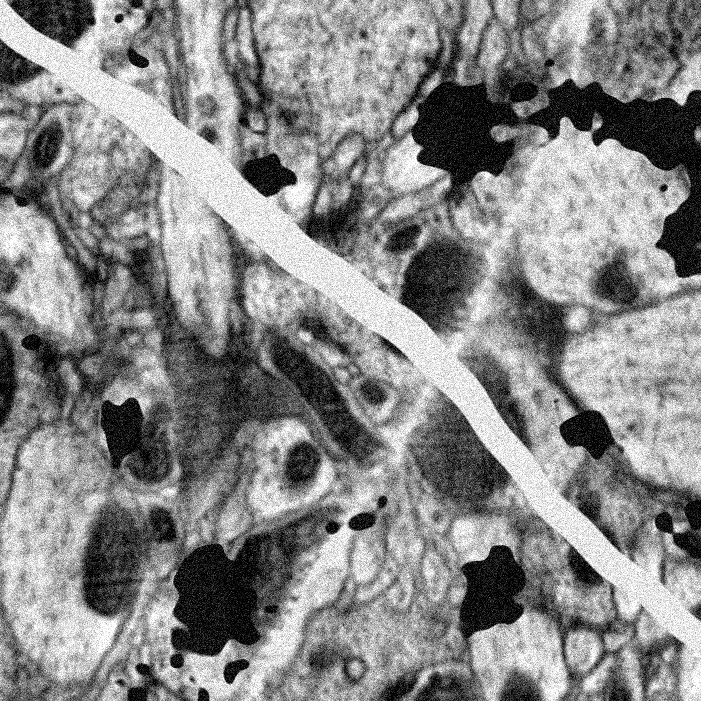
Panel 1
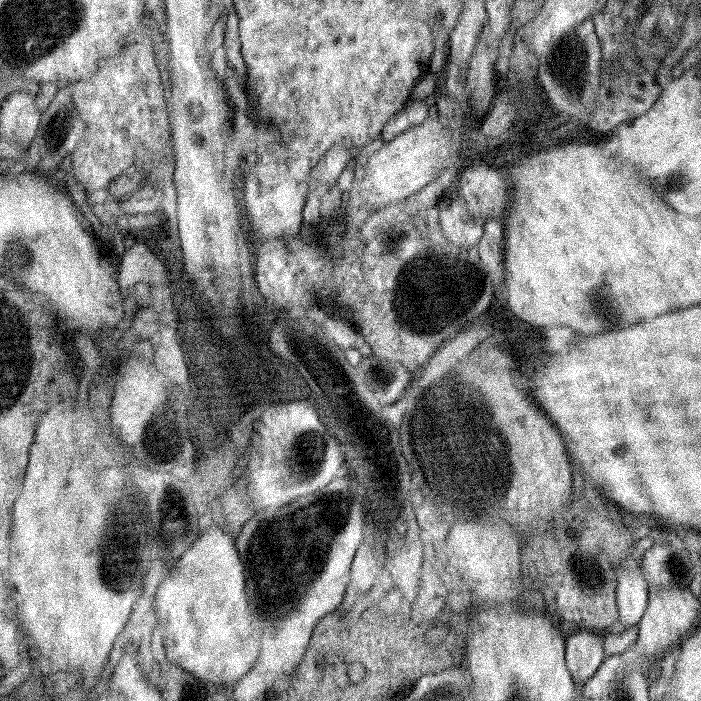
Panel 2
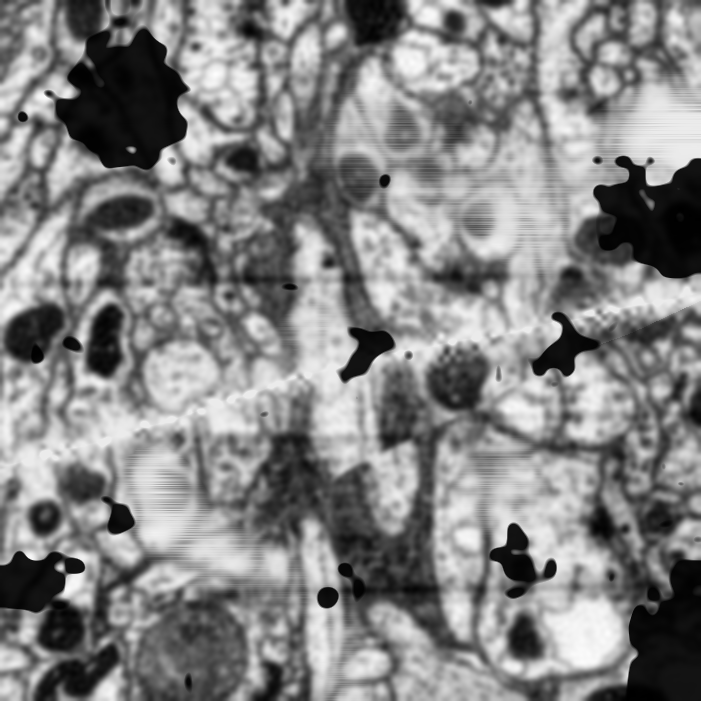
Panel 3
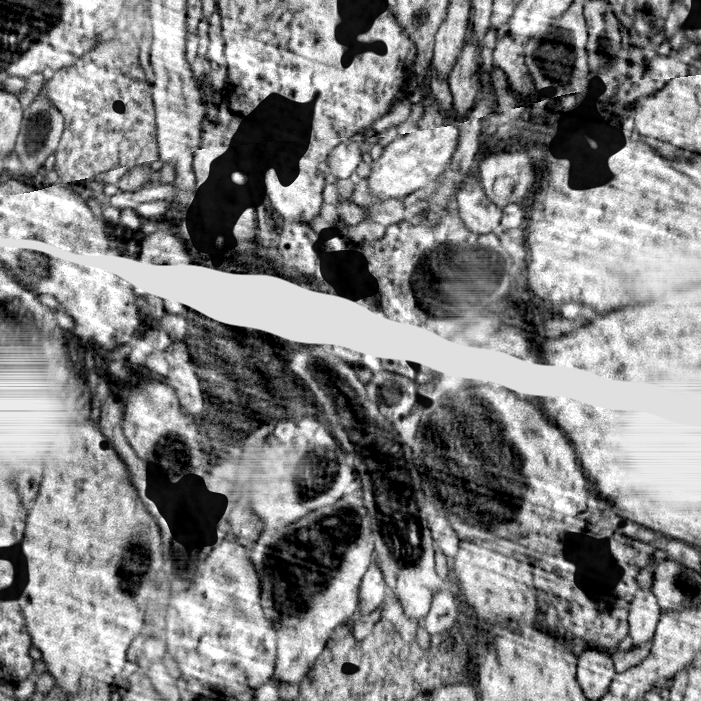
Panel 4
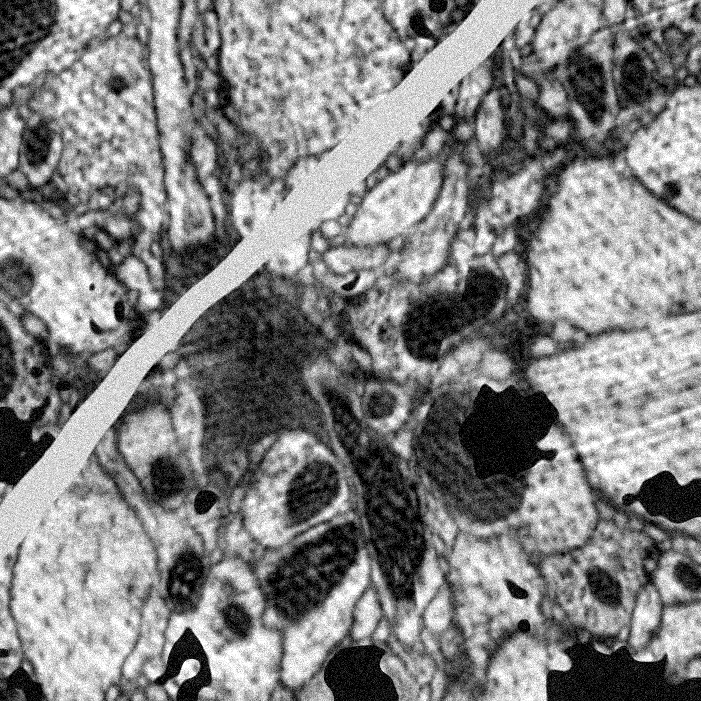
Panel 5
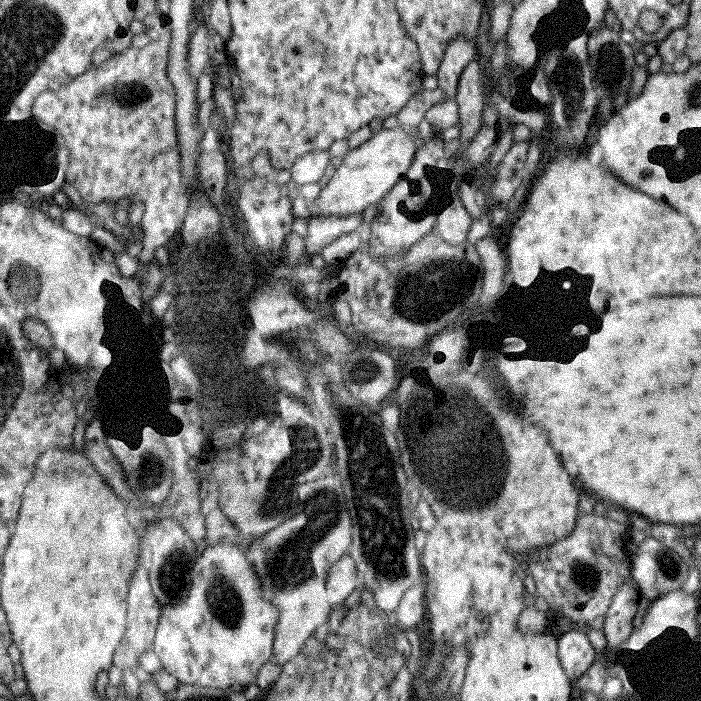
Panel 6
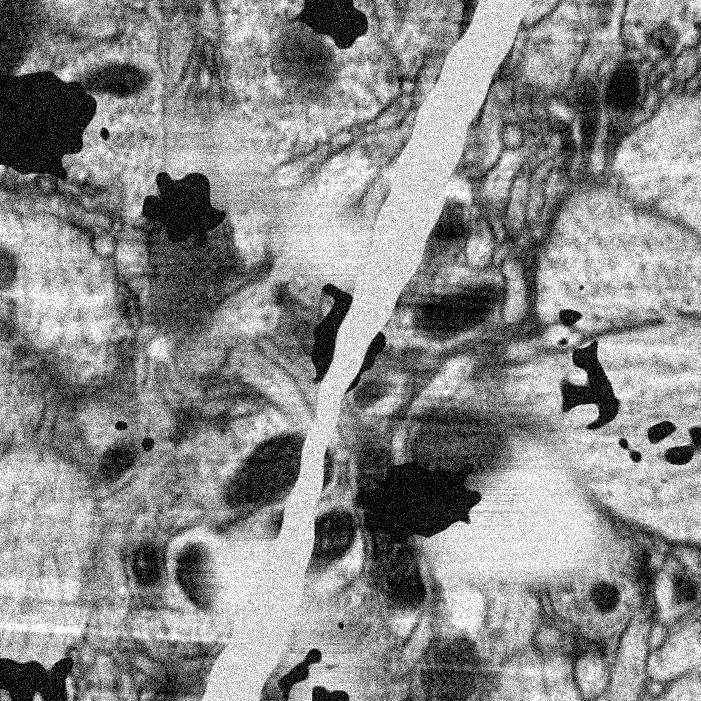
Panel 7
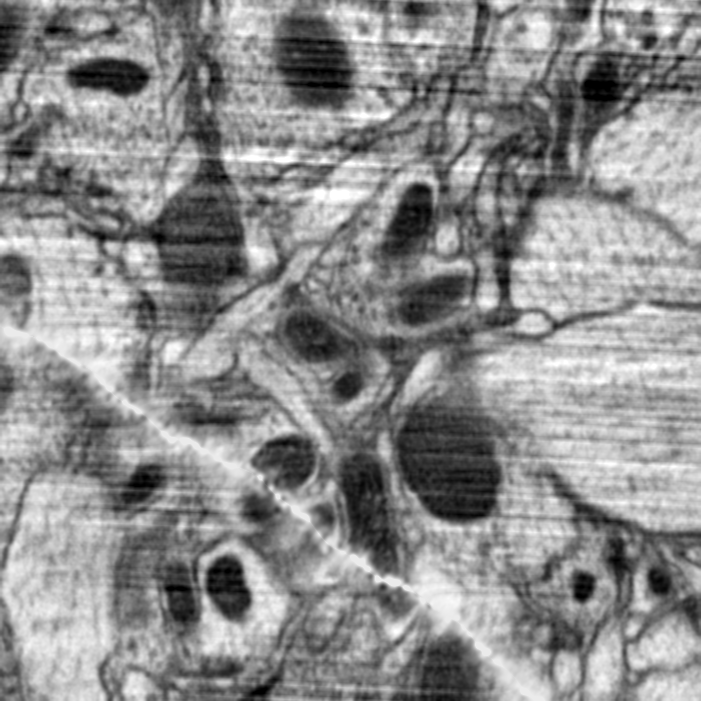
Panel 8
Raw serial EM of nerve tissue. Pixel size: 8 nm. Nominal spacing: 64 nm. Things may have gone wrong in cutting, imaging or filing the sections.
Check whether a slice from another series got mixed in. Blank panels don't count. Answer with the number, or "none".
3

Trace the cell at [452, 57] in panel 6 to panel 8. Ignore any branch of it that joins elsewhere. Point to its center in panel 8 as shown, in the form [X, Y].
[435, 106]

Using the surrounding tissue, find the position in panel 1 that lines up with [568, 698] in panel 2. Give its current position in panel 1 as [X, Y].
[566, 695]

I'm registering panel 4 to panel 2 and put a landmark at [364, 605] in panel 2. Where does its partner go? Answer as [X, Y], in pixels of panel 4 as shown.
[378, 615]

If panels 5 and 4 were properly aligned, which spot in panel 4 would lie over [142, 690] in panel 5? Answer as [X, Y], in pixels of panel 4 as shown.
[144, 676]

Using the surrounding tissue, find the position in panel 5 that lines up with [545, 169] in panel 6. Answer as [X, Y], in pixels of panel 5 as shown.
[566, 184]

